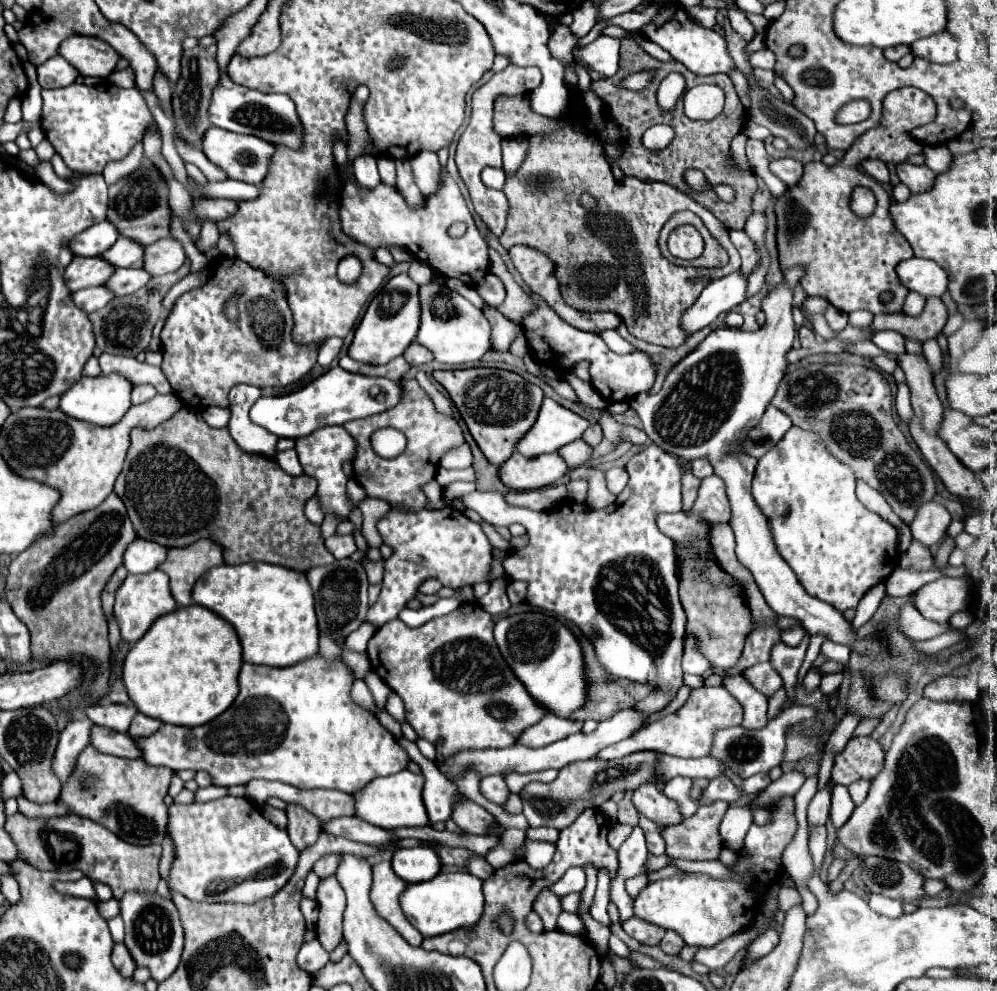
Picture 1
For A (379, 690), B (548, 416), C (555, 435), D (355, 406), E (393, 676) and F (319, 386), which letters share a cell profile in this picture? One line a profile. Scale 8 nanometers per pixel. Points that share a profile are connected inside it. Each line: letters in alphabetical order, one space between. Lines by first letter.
A
B C
D F
E

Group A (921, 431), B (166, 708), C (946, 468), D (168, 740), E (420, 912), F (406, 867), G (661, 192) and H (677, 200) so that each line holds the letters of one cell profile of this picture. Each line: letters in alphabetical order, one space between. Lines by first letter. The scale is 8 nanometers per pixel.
A C
B
D
E
F
G H

